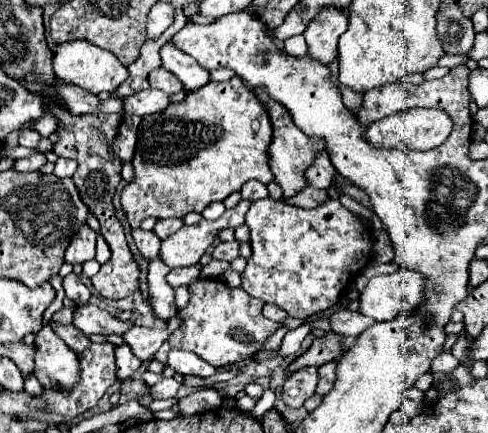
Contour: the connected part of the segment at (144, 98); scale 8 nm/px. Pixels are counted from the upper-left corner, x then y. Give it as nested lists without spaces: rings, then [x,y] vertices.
[[[146,89],[140,93],[134,93],[130,97],[124,99],[124,107],[122,113],[124,115],[150,115],[150,113],[160,113],[164,111],[164,107],[170,103],[168,95],[156,89]]]

